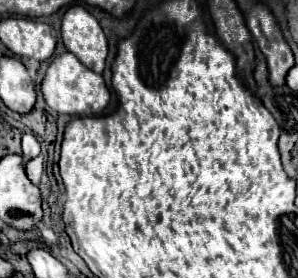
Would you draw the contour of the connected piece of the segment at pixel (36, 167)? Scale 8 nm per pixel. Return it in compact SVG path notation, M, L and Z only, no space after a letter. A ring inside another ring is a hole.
M38 155L36 159L30 159L30 161L26 163L28 179L32 179L32 183L34 183L34 185L38 185L38 183L40 183L40 175L42 175L42 171L44 171L44 163L46 163L46 159L44 159L42 155Z

